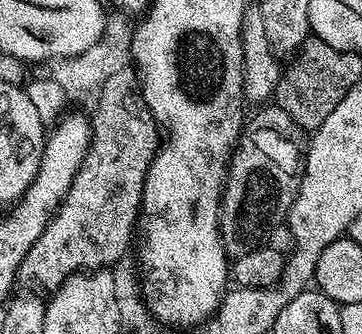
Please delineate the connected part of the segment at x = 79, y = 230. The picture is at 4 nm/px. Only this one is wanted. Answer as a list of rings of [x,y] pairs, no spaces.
[[[131,67],[121,70],[105,81],[94,103],[96,109],[91,119],[91,147],[87,151],[83,168],[77,173],[66,199],[45,229],[45,233],[41,233],[33,249],[29,249],[19,270],[20,284],[43,286],[47,293],[58,291],[72,275],[78,275],[84,269],[110,268],[110,263],[117,262],[130,247],[132,250],[133,232],[141,219],[143,182],[155,152],[161,146],[161,128],[151,116],[151,110],[139,89],[139,76]]]

